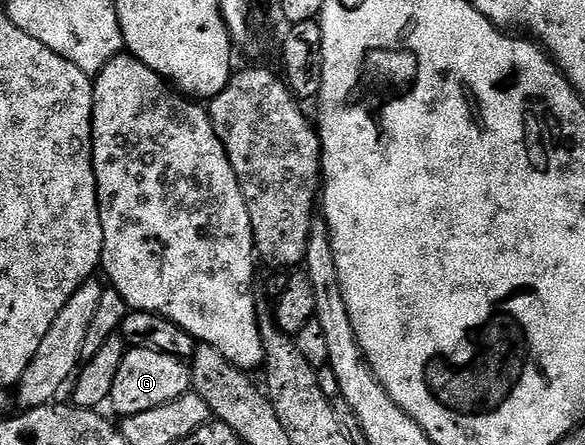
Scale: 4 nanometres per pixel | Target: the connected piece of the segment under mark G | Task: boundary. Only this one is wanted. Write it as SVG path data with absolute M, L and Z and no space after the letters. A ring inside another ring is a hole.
M133 346L126 351L108 399L108 403L113 404L119 415L129 418L136 417L137 413L147 408L163 406L194 387L195 372L190 361L188 364L187 361L180 360L175 353L164 352L161 348L141 347L145 346Z

